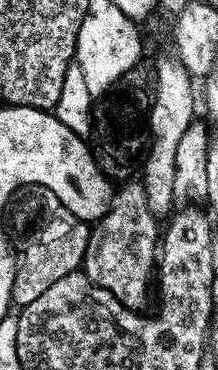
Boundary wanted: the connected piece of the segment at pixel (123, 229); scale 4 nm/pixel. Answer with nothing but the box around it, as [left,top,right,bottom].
[84,181,160,309]

